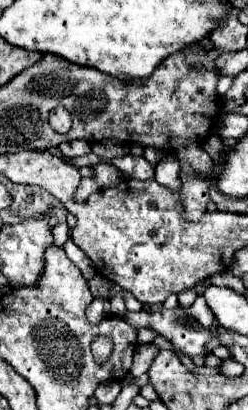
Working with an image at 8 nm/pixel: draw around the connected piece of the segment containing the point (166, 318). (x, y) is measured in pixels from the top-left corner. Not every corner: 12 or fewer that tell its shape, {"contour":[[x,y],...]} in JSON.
{"contour":[[191,307],[127,311],[137,329],[163,335],[175,353],[205,359],[213,337],[211,309]]}

